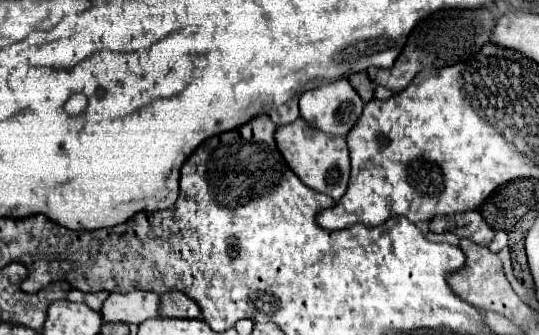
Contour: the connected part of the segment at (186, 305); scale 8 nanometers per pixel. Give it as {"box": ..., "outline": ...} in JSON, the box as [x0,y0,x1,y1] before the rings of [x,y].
{"box":[159,291,201,319],"outline":[[[169,291],[169,293],[161,295],[159,315],[161,317],[191,317],[191,319],[197,319],[197,317],[201,317],[201,311],[195,305],[195,301],[191,301],[187,295],[183,295],[179,291]]]}

